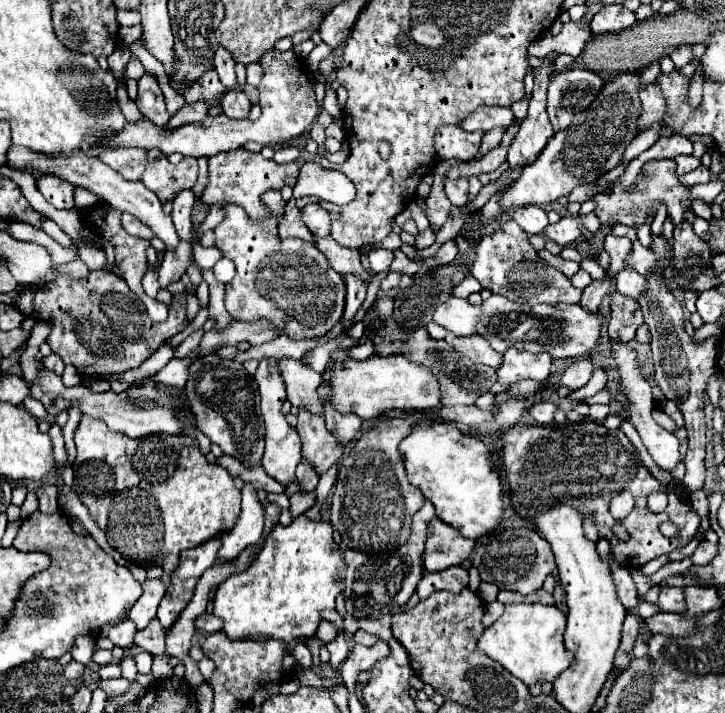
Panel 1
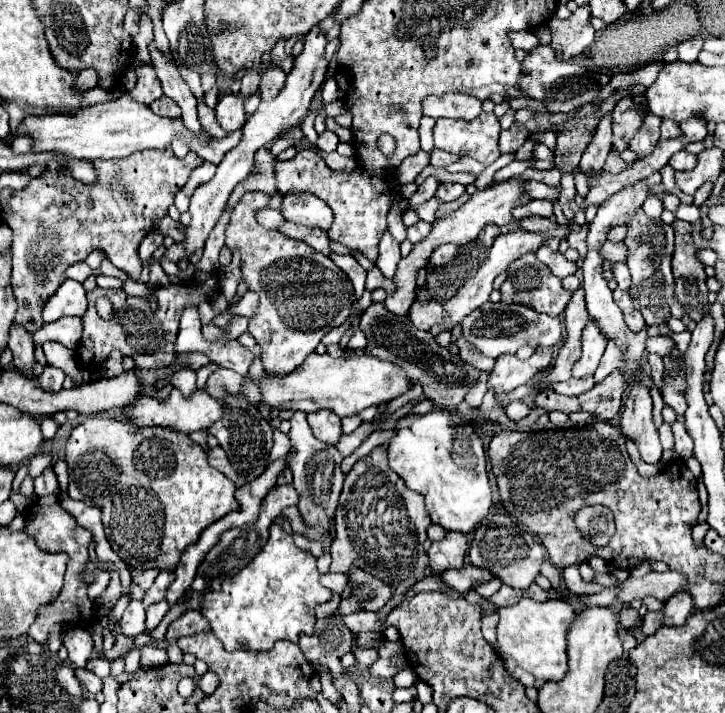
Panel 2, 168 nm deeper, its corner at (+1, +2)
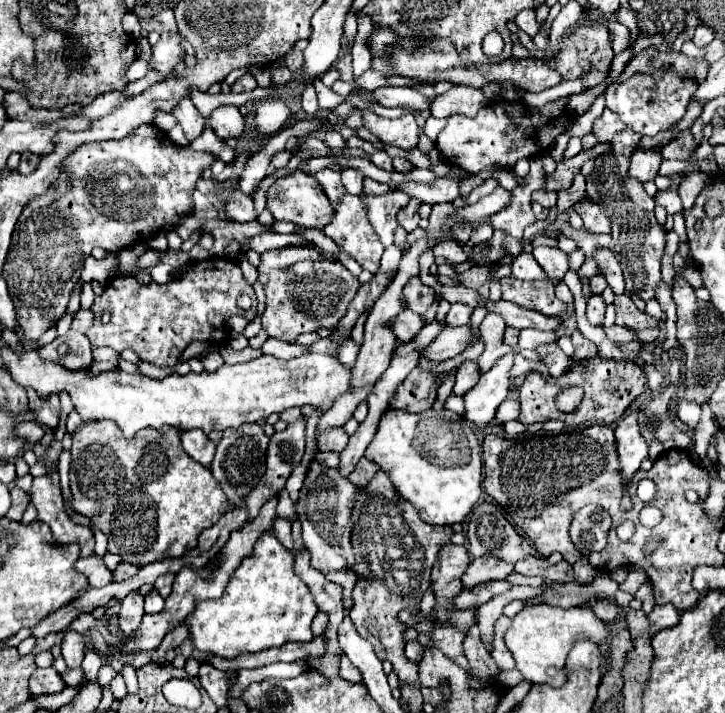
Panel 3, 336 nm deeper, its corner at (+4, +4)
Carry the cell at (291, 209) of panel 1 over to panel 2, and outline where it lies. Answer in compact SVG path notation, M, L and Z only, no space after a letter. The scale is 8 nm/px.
M265 208L265 210L257 212L257 222L269 230L277 230L281 224L285 224L285 218L281 216L281 210Z

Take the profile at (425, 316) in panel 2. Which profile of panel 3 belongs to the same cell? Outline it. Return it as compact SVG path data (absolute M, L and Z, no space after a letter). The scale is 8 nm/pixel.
M402 310L396 318L392 318L390 328L394 330L394 336L402 342L408 342L412 336L416 336L422 328L422 316L414 314L412 310Z

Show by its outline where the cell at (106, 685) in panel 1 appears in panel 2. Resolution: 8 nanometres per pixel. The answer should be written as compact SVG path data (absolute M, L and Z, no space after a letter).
M77 668L75 674L77 674L77 678L85 684L85 688L89 690L89 694L97 694L97 692L103 690L103 680L101 680L99 676L95 676L93 672L83 670L83 668Z

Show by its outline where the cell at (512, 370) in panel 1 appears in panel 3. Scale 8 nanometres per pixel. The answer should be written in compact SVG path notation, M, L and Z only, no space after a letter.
M514 354L502 356L488 372L484 372L478 384L464 394L464 418L472 424L488 424L496 416L496 408L506 400L512 378L508 372L512 368Z

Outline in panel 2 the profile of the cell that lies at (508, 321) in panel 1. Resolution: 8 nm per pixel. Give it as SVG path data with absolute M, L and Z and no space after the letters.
M485 302L463 320L463 336L485 356L497 358L499 354L515 354L521 346L527 346L529 340L535 340L537 346L543 348L557 346L559 338L563 338L563 324L561 316L545 316L529 306Z

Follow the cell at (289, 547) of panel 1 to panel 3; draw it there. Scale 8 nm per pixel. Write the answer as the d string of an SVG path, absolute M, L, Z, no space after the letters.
M274 532L262 534L254 546L254 554L244 558L232 572L224 594L218 600L202 600L196 610L184 620L190 630L190 640L200 652L212 652L222 658L236 658L242 652L262 652L286 642L310 642L312 618L318 614L318 606L312 600L308 586L294 574L294 554L288 552L274 536Z

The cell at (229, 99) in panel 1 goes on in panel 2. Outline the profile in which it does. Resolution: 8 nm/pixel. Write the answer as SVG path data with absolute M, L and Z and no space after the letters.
M223 94L215 108L217 122L225 132L233 132L243 128L245 124L245 108L241 94Z

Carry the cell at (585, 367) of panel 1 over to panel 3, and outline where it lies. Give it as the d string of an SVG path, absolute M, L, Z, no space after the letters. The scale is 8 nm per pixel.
M590 296L588 308L586 308L588 322L594 324L594 326L602 326L602 322L604 322L604 310L606 310L606 304L604 304L602 296Z

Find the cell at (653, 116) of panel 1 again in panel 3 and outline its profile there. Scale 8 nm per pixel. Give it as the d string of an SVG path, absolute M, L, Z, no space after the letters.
M604 108L604 114L600 118L594 120L594 128L592 134L596 136L596 140L602 142L610 142L614 138L616 132L622 132L626 128L626 124L618 118L618 114L614 114L612 110Z

